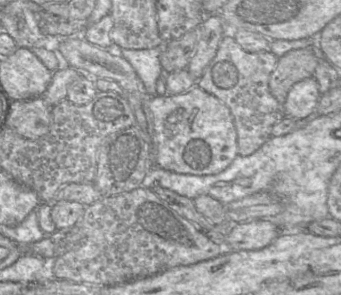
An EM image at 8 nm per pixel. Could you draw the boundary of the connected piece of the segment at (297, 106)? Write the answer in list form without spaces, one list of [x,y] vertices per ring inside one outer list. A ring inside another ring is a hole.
[[[315,77],[297,82],[290,88],[283,104],[285,115],[298,123],[304,123],[315,115],[320,96]]]

